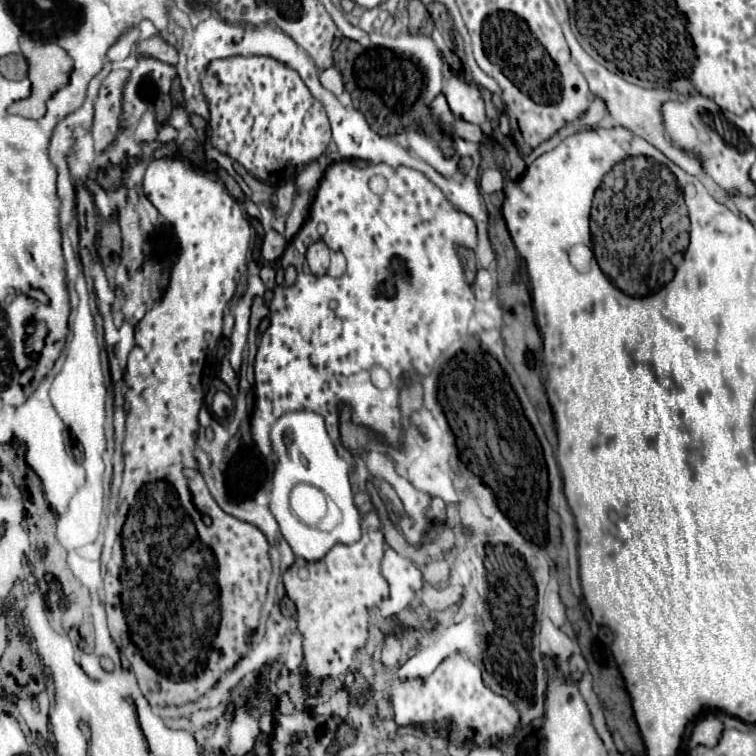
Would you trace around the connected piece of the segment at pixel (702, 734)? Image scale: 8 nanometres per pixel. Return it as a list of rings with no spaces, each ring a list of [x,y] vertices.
[[[706,717],[706,719],[702,719],[702,721],[694,727],[690,739],[692,739],[696,745],[716,747],[722,729],[724,729],[724,727],[722,727],[722,723],[720,723],[716,717]]]

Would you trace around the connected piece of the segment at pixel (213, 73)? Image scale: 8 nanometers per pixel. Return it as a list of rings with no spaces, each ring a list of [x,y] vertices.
[[[226,57],[226,59],[216,59],[216,61],[210,61],[208,63],[208,69],[206,69],[206,77],[202,79],[202,93],[206,95],[208,99],[208,105],[210,105],[210,117],[208,117],[208,137],[210,137],[210,143],[224,155],[232,157],[234,161],[238,161],[240,165],[246,167],[248,173],[252,173],[258,181],[264,181],[266,185],[272,185],[272,187],[280,187],[292,179],[296,179],[296,175],[300,173],[300,169],[312,161],[316,161],[328,147],[330,143],[330,123],[328,123],[328,117],[326,117],[326,111],[324,107],[320,105],[318,99],[312,97],[312,93],[308,91],[308,87],[304,85],[304,81],[300,79],[300,75],[292,69],[288,69],[286,65],[278,63],[276,59],[272,57]]]

